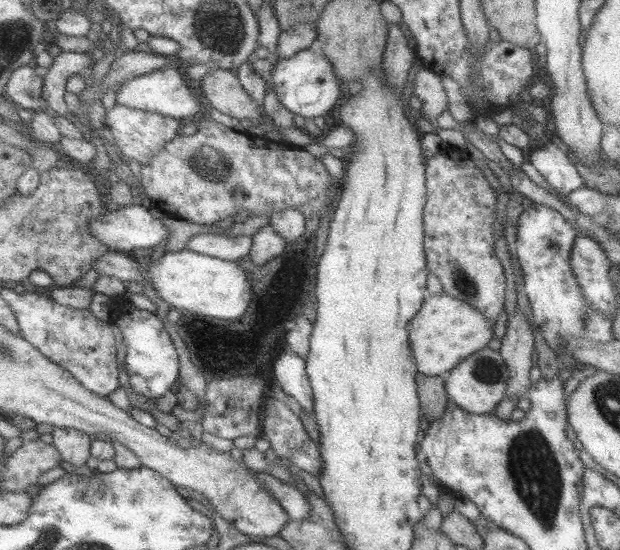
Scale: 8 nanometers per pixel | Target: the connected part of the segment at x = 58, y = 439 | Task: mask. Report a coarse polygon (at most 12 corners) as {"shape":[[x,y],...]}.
{"shape":[[55,427],[53,444],[63,460],[88,462],[94,437],[76,428]]}

